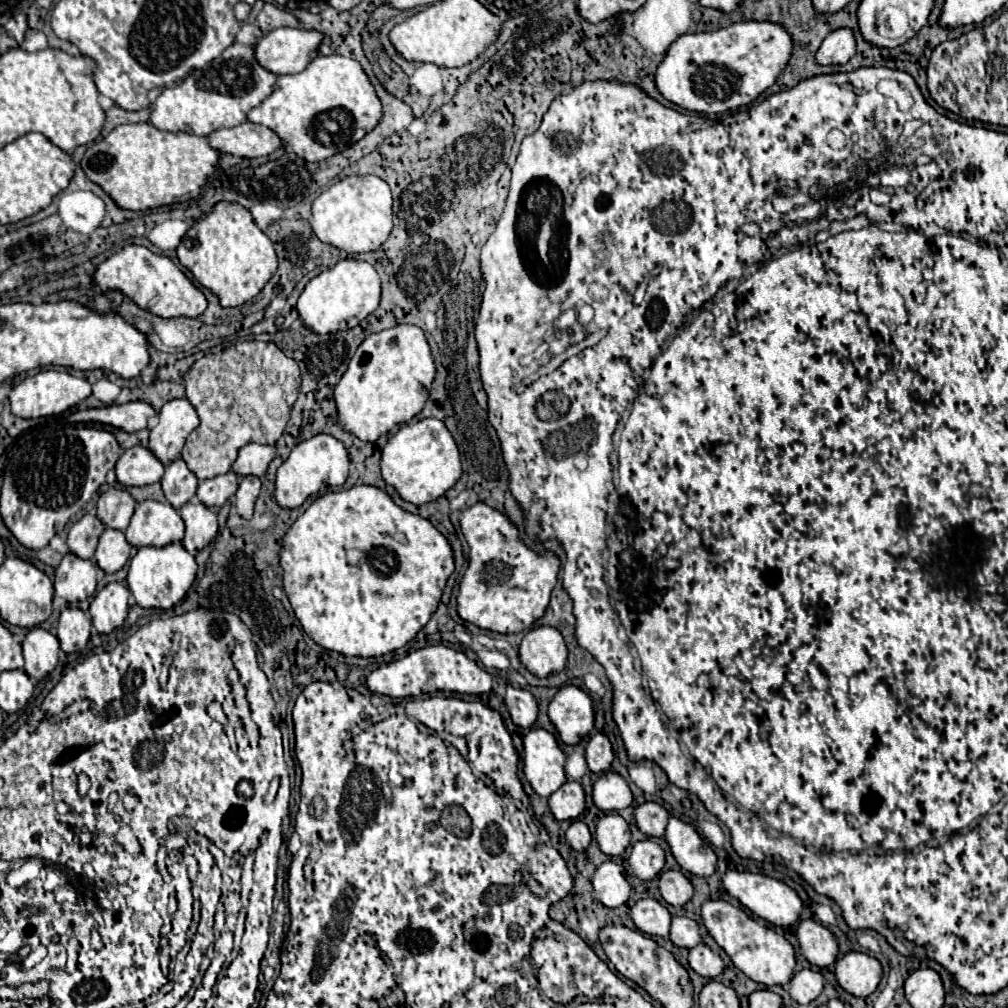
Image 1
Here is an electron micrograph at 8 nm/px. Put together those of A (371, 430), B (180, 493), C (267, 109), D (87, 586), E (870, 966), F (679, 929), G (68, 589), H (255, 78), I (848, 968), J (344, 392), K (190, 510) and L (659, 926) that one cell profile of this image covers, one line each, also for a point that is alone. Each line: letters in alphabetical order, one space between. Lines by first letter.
A J
B
C
D G
E I
F
H
K
L

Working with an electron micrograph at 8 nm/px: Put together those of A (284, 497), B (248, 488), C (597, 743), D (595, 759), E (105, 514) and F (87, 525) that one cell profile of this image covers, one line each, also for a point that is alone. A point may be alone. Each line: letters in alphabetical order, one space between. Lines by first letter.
A
B
C D
E
F

